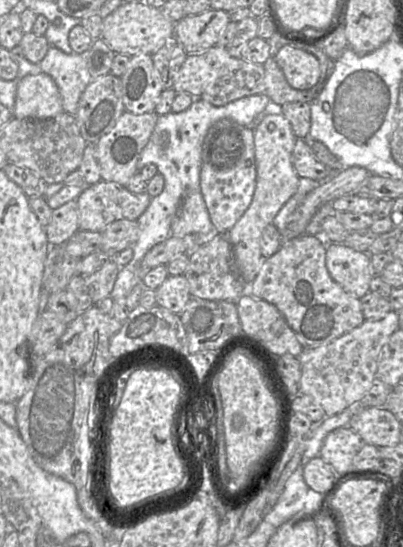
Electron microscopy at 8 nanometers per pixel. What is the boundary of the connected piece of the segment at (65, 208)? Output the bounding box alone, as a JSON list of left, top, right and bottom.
[45,201,78,246]

